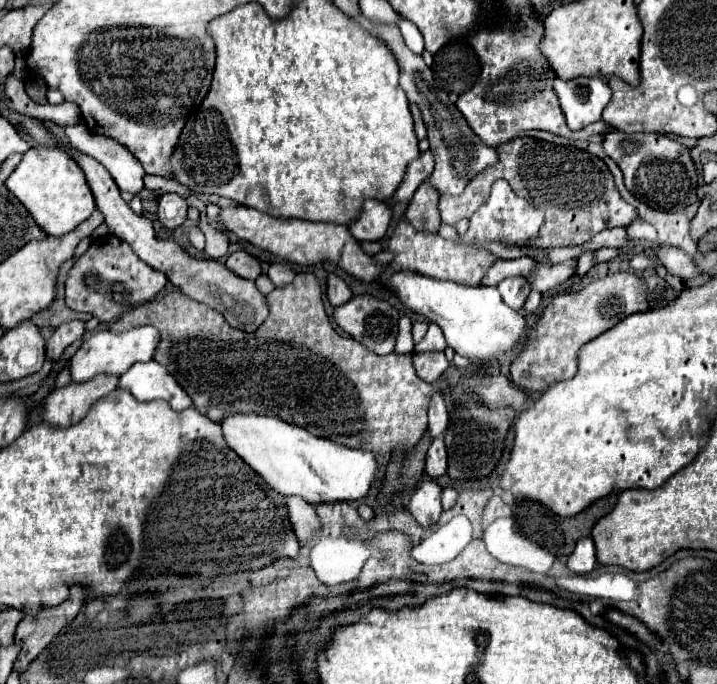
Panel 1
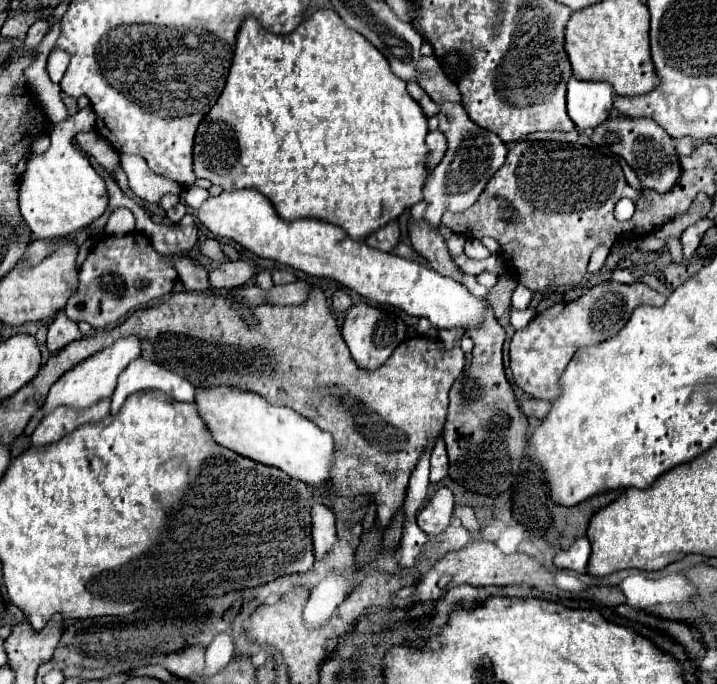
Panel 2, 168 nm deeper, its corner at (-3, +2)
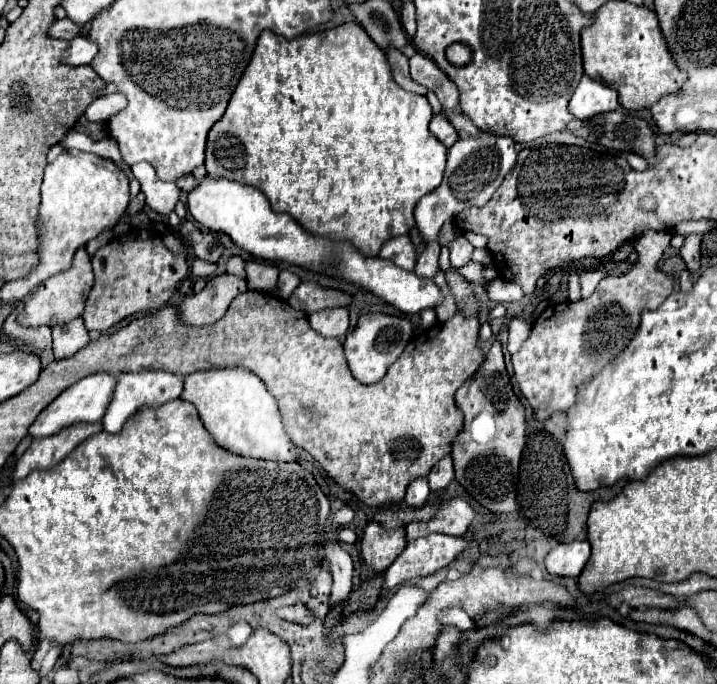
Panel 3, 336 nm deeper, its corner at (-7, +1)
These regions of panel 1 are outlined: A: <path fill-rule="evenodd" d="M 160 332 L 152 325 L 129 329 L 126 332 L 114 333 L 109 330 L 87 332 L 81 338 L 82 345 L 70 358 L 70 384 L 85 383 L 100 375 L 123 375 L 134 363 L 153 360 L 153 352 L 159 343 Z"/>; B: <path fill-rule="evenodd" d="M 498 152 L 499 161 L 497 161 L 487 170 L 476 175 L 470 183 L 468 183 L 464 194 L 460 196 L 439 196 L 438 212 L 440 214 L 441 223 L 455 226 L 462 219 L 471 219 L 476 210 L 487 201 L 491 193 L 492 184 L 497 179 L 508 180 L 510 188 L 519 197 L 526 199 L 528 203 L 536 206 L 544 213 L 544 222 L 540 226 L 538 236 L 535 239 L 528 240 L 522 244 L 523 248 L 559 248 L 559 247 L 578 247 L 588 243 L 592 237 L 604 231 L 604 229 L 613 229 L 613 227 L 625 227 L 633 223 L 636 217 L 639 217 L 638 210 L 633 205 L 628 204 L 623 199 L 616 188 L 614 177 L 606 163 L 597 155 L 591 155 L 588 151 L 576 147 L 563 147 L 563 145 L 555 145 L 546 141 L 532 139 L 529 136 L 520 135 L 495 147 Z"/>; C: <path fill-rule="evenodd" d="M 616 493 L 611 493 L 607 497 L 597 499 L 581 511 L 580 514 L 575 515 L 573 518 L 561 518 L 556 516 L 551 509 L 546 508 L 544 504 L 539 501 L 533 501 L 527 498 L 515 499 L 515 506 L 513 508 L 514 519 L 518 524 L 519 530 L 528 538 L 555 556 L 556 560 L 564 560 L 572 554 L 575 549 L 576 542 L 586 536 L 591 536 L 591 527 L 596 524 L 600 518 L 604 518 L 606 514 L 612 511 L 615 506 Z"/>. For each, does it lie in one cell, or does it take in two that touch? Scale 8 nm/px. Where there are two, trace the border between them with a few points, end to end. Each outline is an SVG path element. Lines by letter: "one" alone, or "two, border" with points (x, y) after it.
A: one
B: one
C: one

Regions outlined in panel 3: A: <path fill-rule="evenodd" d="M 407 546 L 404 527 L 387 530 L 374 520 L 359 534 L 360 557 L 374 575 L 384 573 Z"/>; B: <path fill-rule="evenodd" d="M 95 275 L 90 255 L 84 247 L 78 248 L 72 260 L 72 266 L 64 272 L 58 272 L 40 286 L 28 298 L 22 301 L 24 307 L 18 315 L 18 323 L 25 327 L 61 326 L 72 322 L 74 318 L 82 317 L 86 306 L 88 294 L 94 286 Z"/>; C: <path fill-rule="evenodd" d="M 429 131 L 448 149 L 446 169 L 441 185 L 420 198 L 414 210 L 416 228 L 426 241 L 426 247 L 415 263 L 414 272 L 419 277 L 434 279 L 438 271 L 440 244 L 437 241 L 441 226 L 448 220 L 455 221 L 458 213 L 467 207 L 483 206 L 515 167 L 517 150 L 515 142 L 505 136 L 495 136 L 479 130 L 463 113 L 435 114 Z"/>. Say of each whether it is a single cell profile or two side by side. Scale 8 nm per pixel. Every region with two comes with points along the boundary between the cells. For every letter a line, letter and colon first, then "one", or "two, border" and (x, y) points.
A: one
B: one
C: two, border (446, 115), (445, 117), (457, 132), (456, 140), (447, 148)

